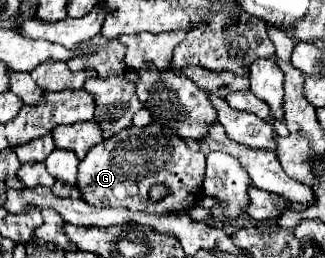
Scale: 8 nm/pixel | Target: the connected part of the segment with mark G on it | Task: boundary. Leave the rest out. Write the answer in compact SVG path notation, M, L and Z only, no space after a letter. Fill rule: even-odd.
M131 125L125 131L119 131L117 135L91 147L91 151L79 163L77 187L81 199L95 207L127 207L131 211L165 215L193 207L201 197L203 177L205 155L197 145L181 139L171 131L165 131L159 125ZM153 185L167 187L167 195L161 201L149 199Z

